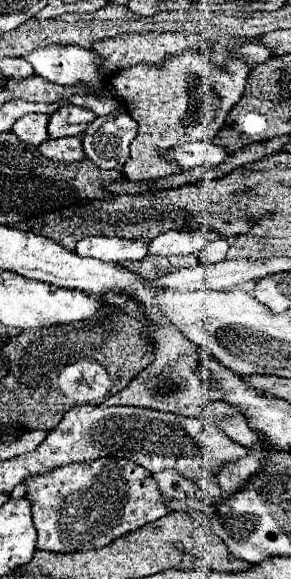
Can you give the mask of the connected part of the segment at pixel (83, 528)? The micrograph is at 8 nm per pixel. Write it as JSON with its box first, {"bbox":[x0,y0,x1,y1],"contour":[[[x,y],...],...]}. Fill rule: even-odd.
{"bbox":[25,458,169,554],"contour":[[[99,458],[91,460],[89,464],[67,464],[57,472],[49,472],[49,476],[35,476],[33,480],[25,480],[25,484],[33,504],[33,524],[39,534],[37,550],[47,550],[55,554],[103,548],[115,538],[121,538],[169,514],[169,508],[161,498],[157,482],[151,478],[151,472],[145,472],[145,468],[125,458]]]}

